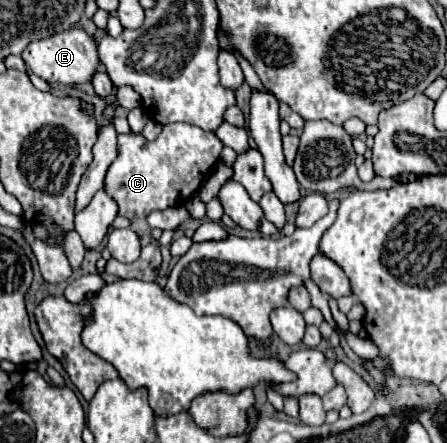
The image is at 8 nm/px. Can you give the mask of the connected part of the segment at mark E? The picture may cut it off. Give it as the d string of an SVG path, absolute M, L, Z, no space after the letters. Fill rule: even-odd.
M73 26L65 32L53 34L43 40L31 42L21 58L31 68L33 74L47 82L59 82L59 84L87 84L93 80L97 68L99 68L99 56L97 56L97 42L93 36L89 36L83 28Z

